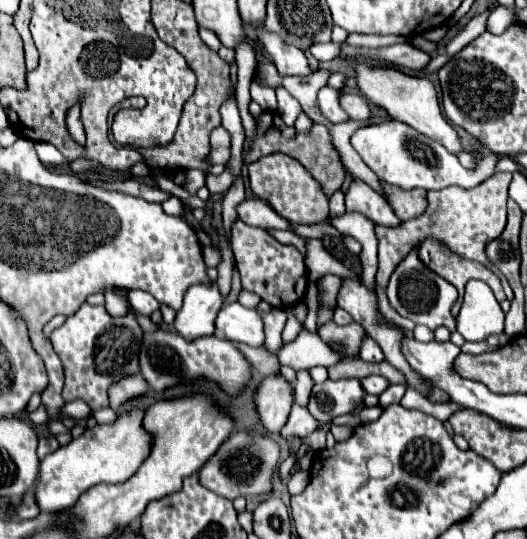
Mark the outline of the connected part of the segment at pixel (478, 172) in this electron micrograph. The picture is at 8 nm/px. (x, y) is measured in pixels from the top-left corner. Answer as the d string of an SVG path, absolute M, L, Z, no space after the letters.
M386 122L378 126L360 128L352 136L352 146L360 154L360 158L378 174L380 180L402 190L442 190L446 186L474 188L476 184L484 182L496 172L496 164L500 160L496 154L490 154L478 164L476 170L468 170L458 162L458 158L452 152L444 150L440 142L412 130L408 124L402 122Z

